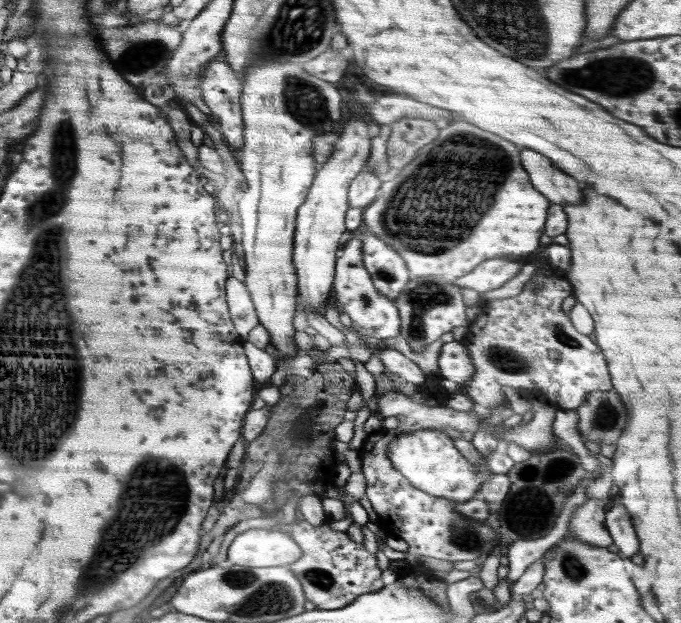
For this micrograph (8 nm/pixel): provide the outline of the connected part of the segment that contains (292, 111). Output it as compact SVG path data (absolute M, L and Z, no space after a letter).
M259 58L257 64L249 66L243 72L241 81L243 89L240 102L244 143L242 149L236 153L236 158L248 186L244 197L238 202L242 229L241 246L245 252L246 264L244 283L252 296L259 323L271 334L271 344L279 352L278 359L289 358L296 356L299 350L294 343L295 329L292 325L298 294L296 270L292 262L297 212L306 200L318 169L312 153L314 140L326 134L324 124L330 124L331 130L328 130L328 133L339 132L338 120L342 118L340 102L345 100L342 100L340 92L336 92L334 84L308 76L298 64L278 64Z

